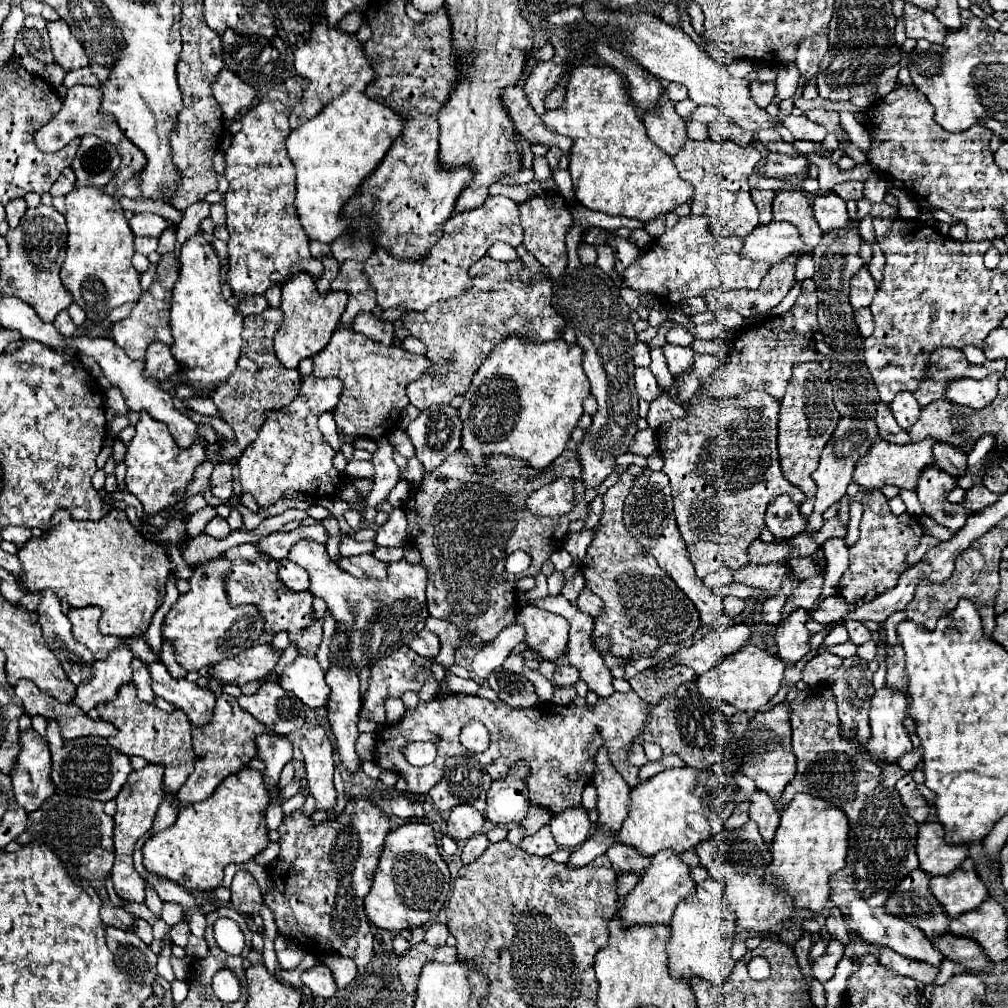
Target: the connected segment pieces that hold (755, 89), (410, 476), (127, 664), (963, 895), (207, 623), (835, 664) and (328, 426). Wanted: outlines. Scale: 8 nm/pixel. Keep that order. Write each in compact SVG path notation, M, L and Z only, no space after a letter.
M752 81L750 92L755 103L765 109L774 100L774 82L761 84L758 81Z
M409 458L407 460L407 468L401 472L401 478L407 478L407 482L415 488L415 484L419 482L421 474L423 474L423 464L419 464L417 458Z
M127 646L115 648L105 660L95 660L91 664L93 676L77 686L73 702L79 704L83 712L89 712L99 702L113 700L117 688L131 682L131 660L133 654Z
M971 858L963 862L963 868L957 868L947 876L931 876L931 892L951 918L979 908L989 898L987 886L977 876L975 862Z
M223 556L197 564L189 580L191 590L179 596L163 622L163 636L173 642L177 662L187 672L237 656L239 652L251 648L263 634L263 618L259 616L259 608L229 606L227 590L223 590L223 580L227 580L229 568L231 564L227 564Z
M825 652L825 654L817 654L815 658L811 658L803 672L801 672L801 680L813 688L813 686L819 686L823 684L829 676L833 676L839 668L841 668L841 656L837 654L831 654L831 652Z
M327 411L319 417L318 428L322 433L324 440L333 446L335 450L340 451L341 444L352 443L355 438L353 436L339 438L339 435L336 431L336 424L331 413L331 411Z

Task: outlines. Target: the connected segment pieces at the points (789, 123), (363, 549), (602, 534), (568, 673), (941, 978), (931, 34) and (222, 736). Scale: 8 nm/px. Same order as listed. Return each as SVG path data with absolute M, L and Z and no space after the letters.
M805 114L803 116L785 116L781 124L793 134L795 140L813 140L813 142L823 142L827 130L823 124L815 124L809 120Z
M343 536L339 544L339 552L343 556L357 556L357 554L371 554L375 550L373 542L359 542L353 536Z
M621 472L619 480L605 492L601 526L587 548L581 572L587 586L605 600L605 612L595 618L593 642L605 634L611 640L613 656L639 660L653 658L663 644L683 644L691 640L693 632L701 626L701 620L693 602L677 590L671 578L661 574L657 560L653 560L623 526L623 500L627 498L631 484L633 476Z
M557 666L553 680L557 686L575 684L575 682L579 682L579 670L575 666Z
M944 958L940 965L940 971L937 978L934 981L935 985L943 985L947 983L947 980L954 974L966 972L966 968L961 966L956 962L950 961L949 959Z
M905 4L905 30L907 38L925 38L933 44L941 44L947 34L947 28L929 10L915 8L913 4Z
M221 694L217 698L215 716L213 716L211 724L207 724L205 728L192 726L192 746L197 750L197 757L193 774L189 776L189 780L179 790L177 796L185 804L201 802L201 800L209 798L215 788L221 784L223 778L239 772L241 768L247 766L247 762L251 758L257 756L255 736L261 734L261 732L271 732L271 730L265 724L259 724L259 720L255 720L251 714L243 712L243 708L239 708L239 704L237 704L237 698L233 698L229 694Z

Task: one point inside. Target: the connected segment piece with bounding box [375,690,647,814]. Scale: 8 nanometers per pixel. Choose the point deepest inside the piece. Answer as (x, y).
(559, 742)

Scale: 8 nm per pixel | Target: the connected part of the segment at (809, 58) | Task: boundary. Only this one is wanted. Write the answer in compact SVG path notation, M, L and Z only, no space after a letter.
M813 36L813 38L805 38L799 42L799 52L797 52L797 70L799 74L811 82L817 72L819 72L819 64L823 60L823 56L827 54L829 46L827 46L827 36Z

